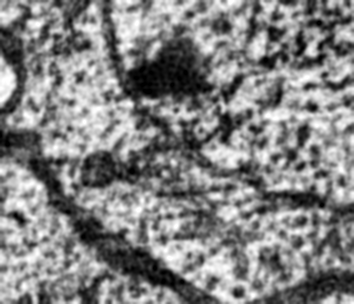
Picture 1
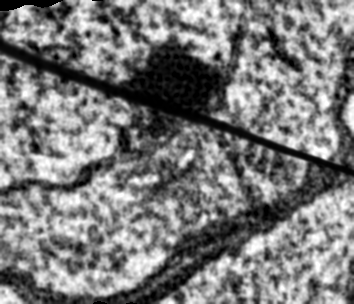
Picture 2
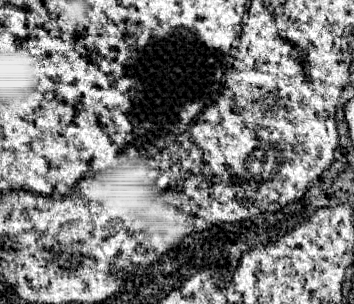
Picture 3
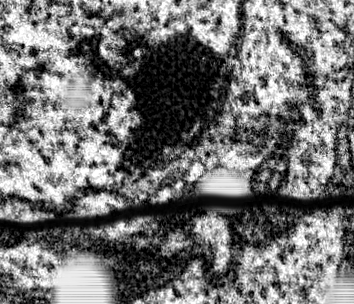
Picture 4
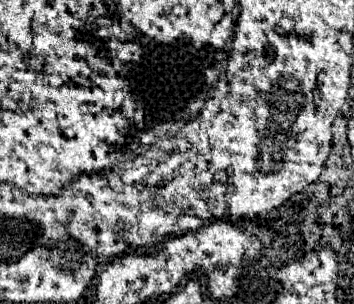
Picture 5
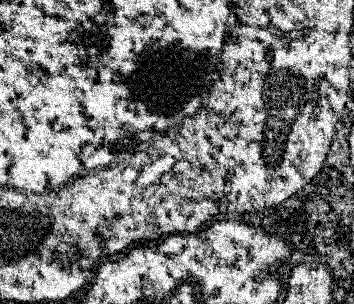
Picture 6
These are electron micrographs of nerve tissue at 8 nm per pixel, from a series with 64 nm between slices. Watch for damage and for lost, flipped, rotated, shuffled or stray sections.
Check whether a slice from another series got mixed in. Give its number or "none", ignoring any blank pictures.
none

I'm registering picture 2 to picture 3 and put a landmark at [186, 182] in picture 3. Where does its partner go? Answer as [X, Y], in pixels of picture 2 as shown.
[190, 170]

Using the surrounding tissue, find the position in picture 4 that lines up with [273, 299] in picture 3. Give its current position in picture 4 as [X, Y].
[271, 285]

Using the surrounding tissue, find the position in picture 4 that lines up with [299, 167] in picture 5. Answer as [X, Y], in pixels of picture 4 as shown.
[301, 185]

